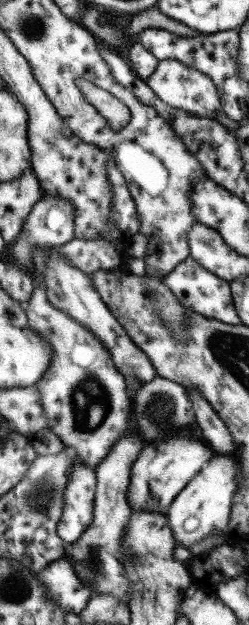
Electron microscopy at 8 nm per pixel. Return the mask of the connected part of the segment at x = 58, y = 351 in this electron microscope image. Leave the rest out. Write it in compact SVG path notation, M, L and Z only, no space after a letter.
M34 281L31 298L24 308L27 326L51 347L49 366L34 384L47 419L47 427L63 445L71 447L78 454L84 466L93 470L129 427L132 405L126 393L125 379L114 367L107 349L85 327L48 303L44 286L39 281Z

